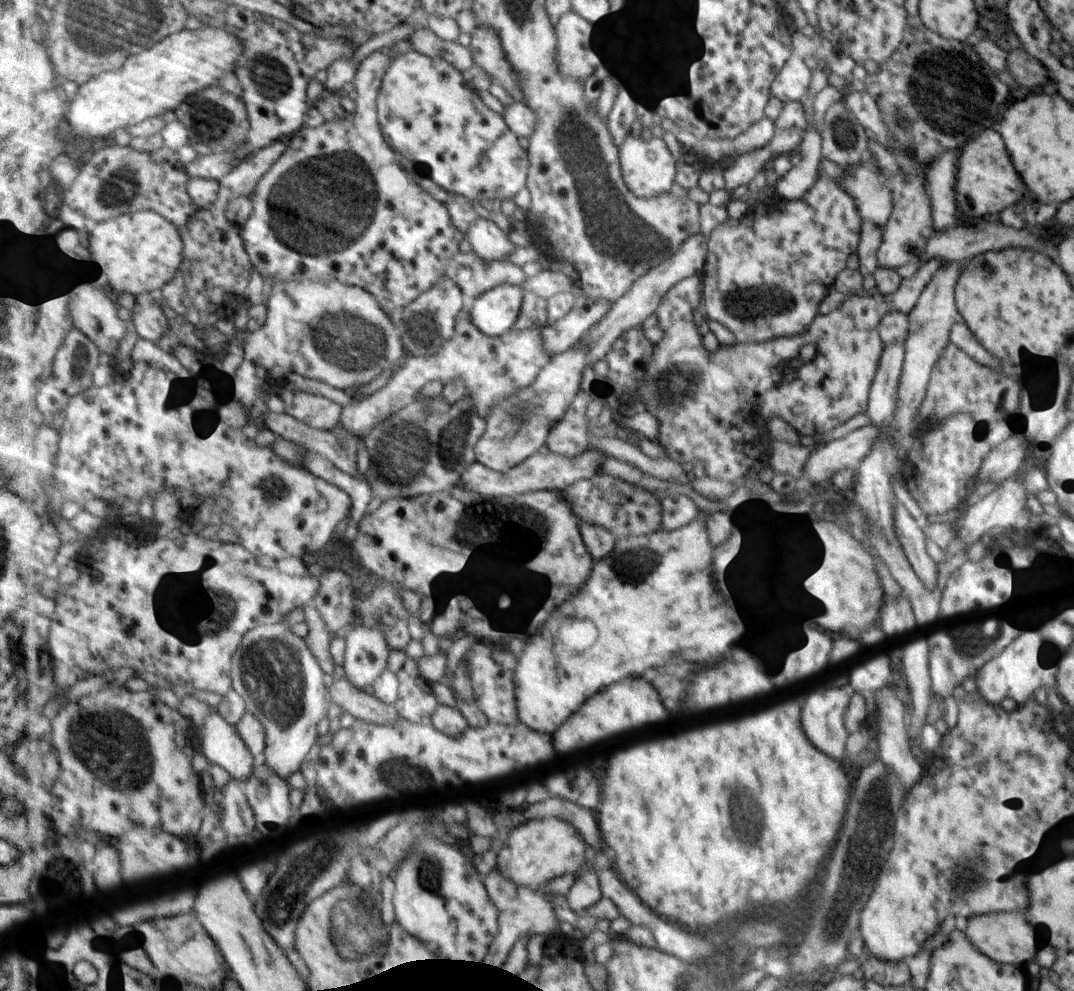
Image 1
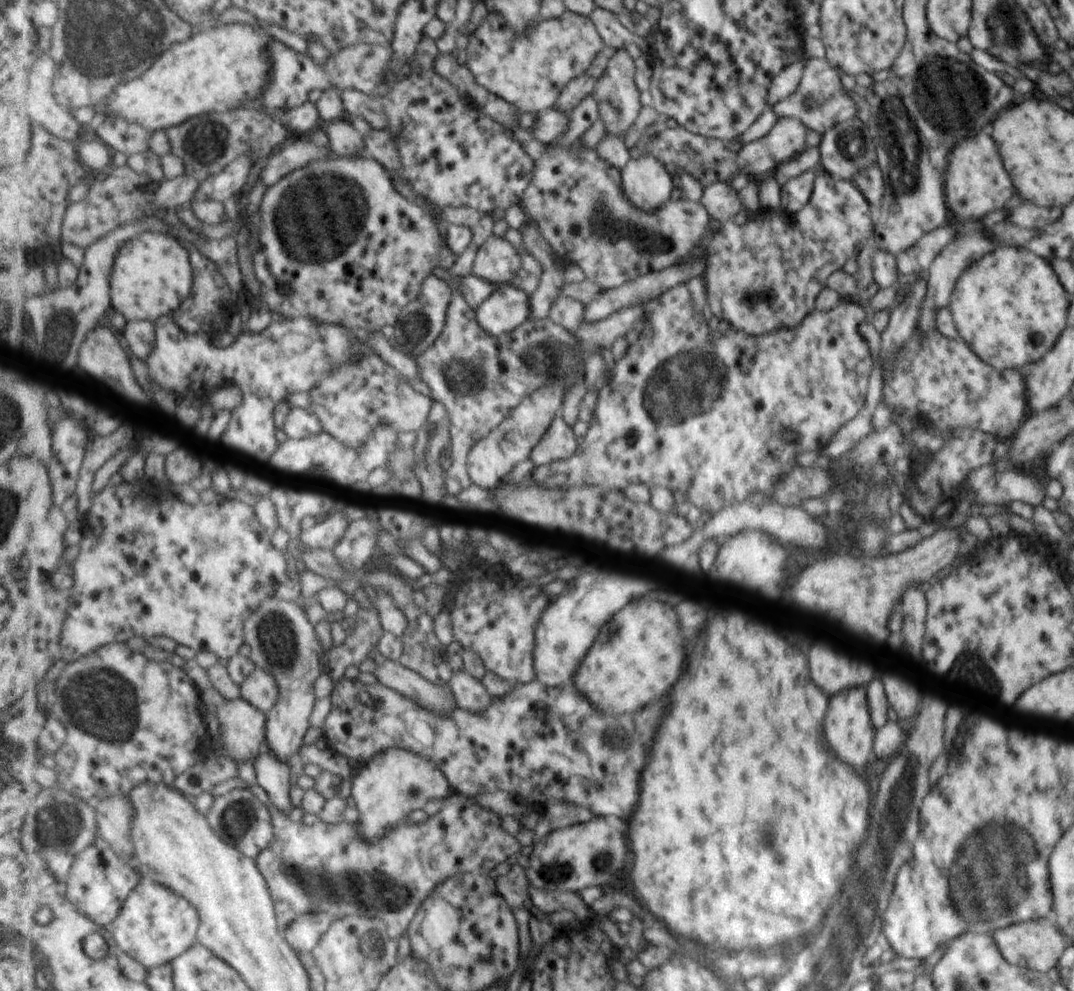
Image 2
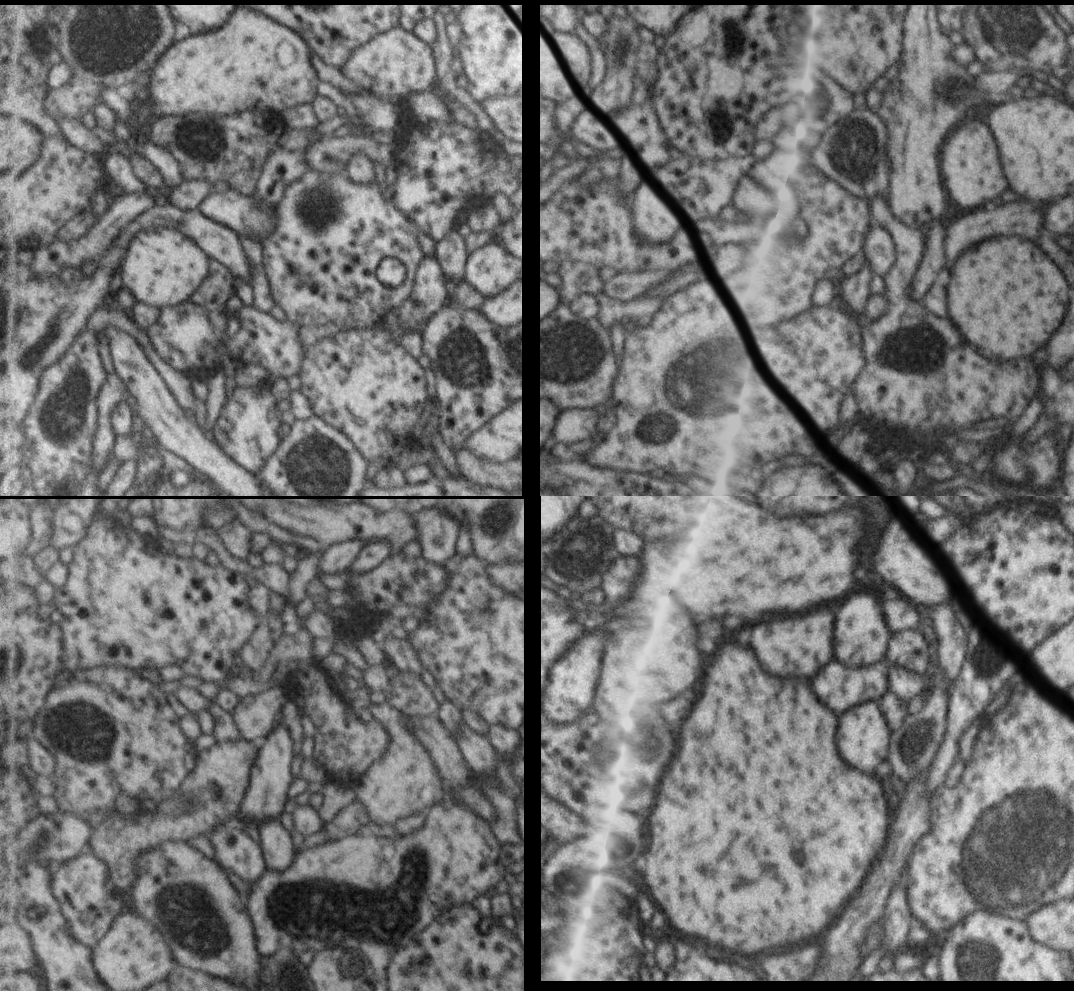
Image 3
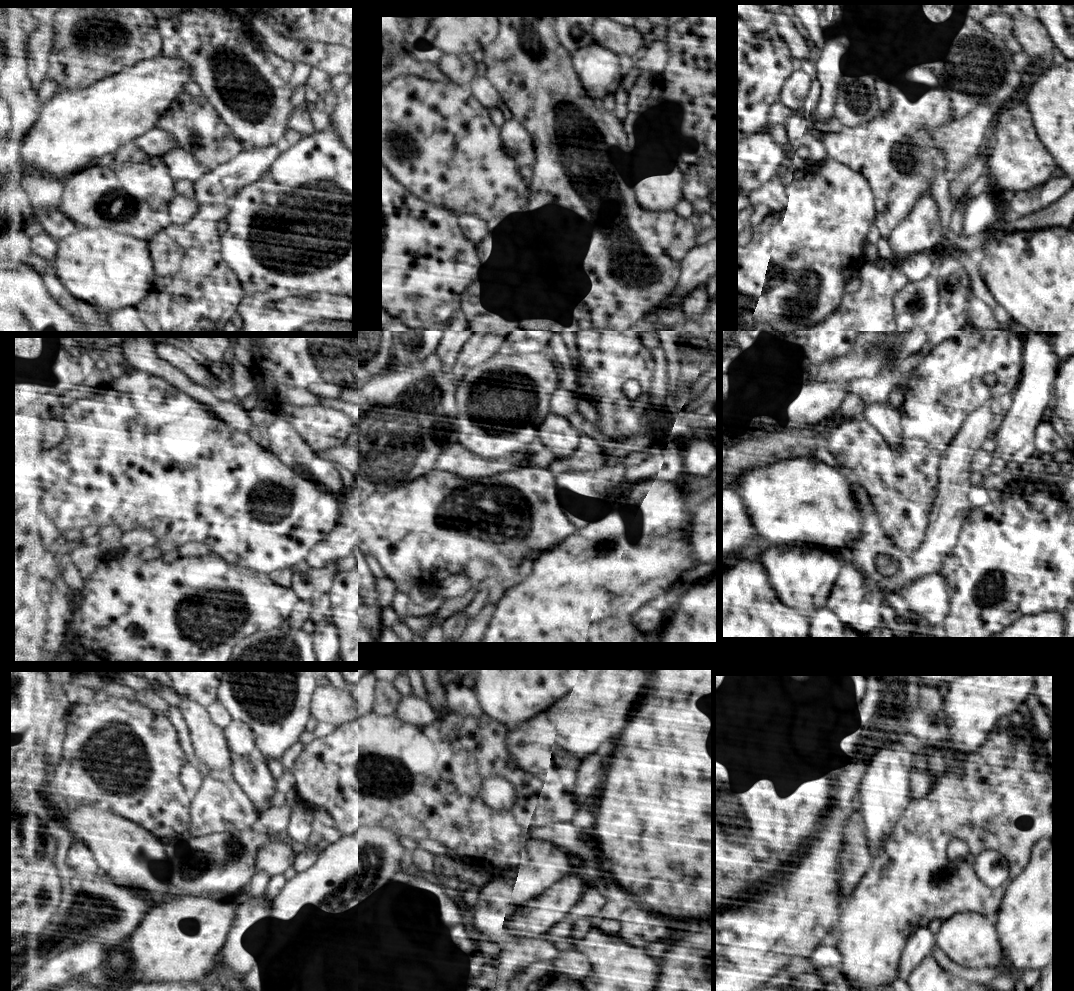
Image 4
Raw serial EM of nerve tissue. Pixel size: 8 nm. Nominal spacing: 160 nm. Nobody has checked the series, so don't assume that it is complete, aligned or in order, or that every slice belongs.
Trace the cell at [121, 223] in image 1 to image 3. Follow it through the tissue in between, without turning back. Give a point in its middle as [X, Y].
[164, 268]

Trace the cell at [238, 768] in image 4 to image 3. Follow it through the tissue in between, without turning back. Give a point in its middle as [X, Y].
[280, 850]

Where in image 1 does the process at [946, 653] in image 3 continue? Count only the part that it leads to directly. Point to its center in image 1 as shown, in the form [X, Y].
[898, 622]

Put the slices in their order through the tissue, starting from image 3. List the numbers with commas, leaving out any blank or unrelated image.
3, 2, 1, 4

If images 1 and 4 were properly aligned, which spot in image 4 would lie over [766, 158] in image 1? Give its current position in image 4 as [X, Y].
[778, 173]

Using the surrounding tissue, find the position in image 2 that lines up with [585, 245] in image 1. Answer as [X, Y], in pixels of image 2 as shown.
[579, 245]

